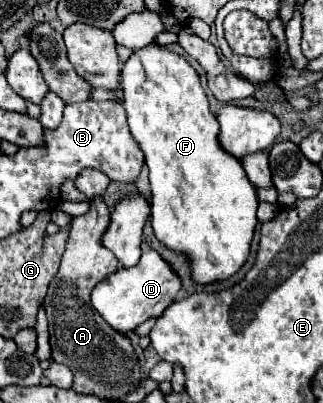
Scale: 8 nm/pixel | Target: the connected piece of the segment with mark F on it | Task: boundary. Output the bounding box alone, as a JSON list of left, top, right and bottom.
[122,43,258,285]

